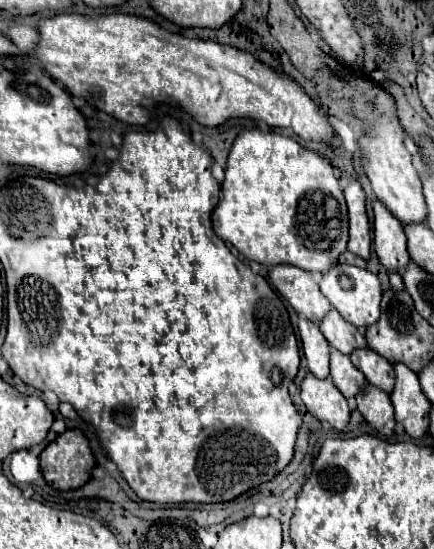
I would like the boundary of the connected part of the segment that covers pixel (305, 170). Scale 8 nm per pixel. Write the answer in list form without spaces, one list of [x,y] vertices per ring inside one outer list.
[[[251,127],[251,129],[243,129],[239,131],[237,139],[233,141],[233,147],[229,151],[229,157],[227,157],[227,165],[225,165],[225,181],[221,185],[221,201],[217,203],[217,207],[213,209],[213,229],[215,233],[223,239],[223,241],[229,241],[233,243],[239,253],[243,253],[247,259],[253,259],[253,261],[259,261],[267,267],[273,267],[273,265],[279,265],[279,263],[289,263],[289,265],[297,265],[301,269],[307,269],[307,271],[327,271],[331,269],[333,263],[337,263],[339,255],[345,251],[347,247],[347,205],[345,205],[345,197],[343,197],[343,191],[339,187],[339,179],[335,175],[335,169],[331,167],[331,163],[321,157],[319,153],[311,151],[311,149],[305,149],[301,147],[295,139],[291,137],[285,137],[281,133],[273,133],[273,131],[261,131],[259,127]]]

